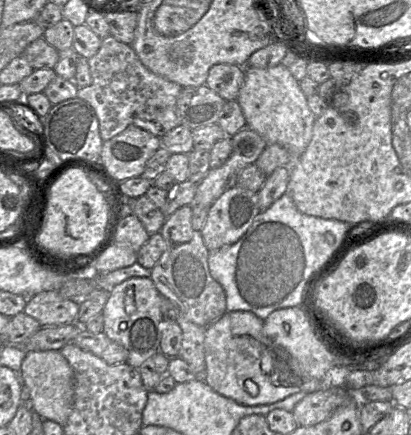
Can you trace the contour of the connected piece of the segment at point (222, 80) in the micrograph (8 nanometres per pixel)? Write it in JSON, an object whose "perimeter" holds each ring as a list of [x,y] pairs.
{"perimeter":[[[215,64],[207,76],[206,85],[224,100],[237,100],[244,82],[245,68],[233,64]]]}

